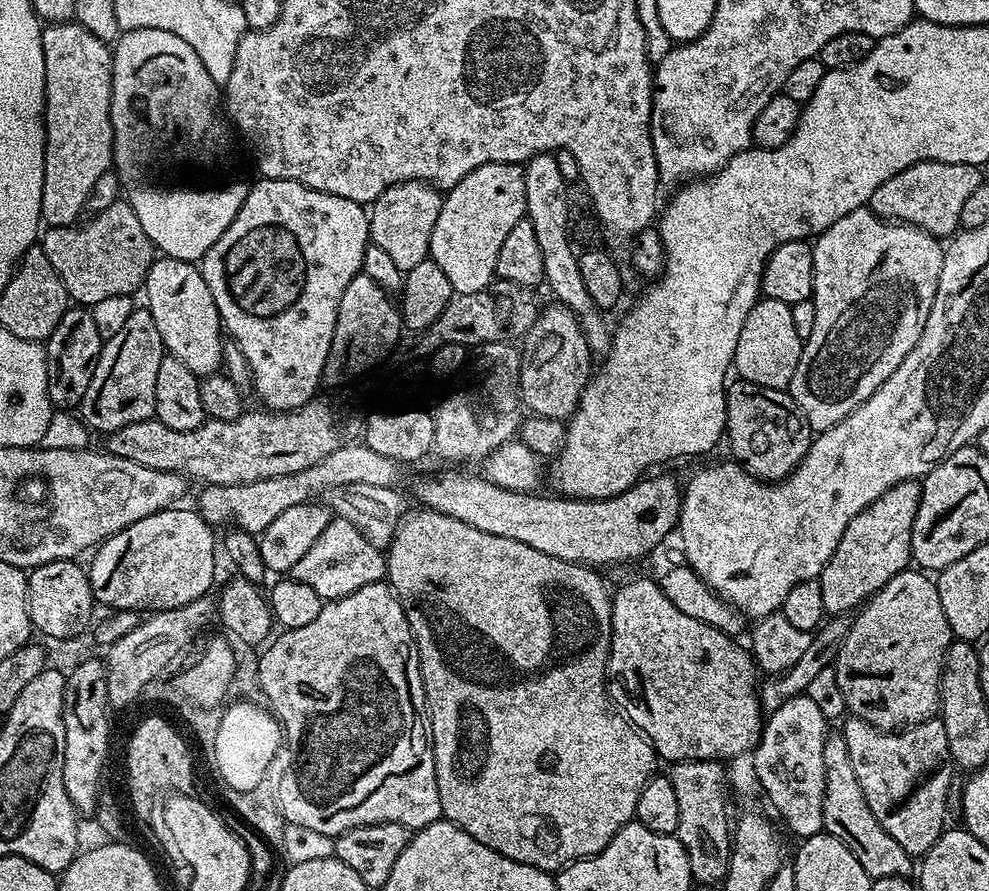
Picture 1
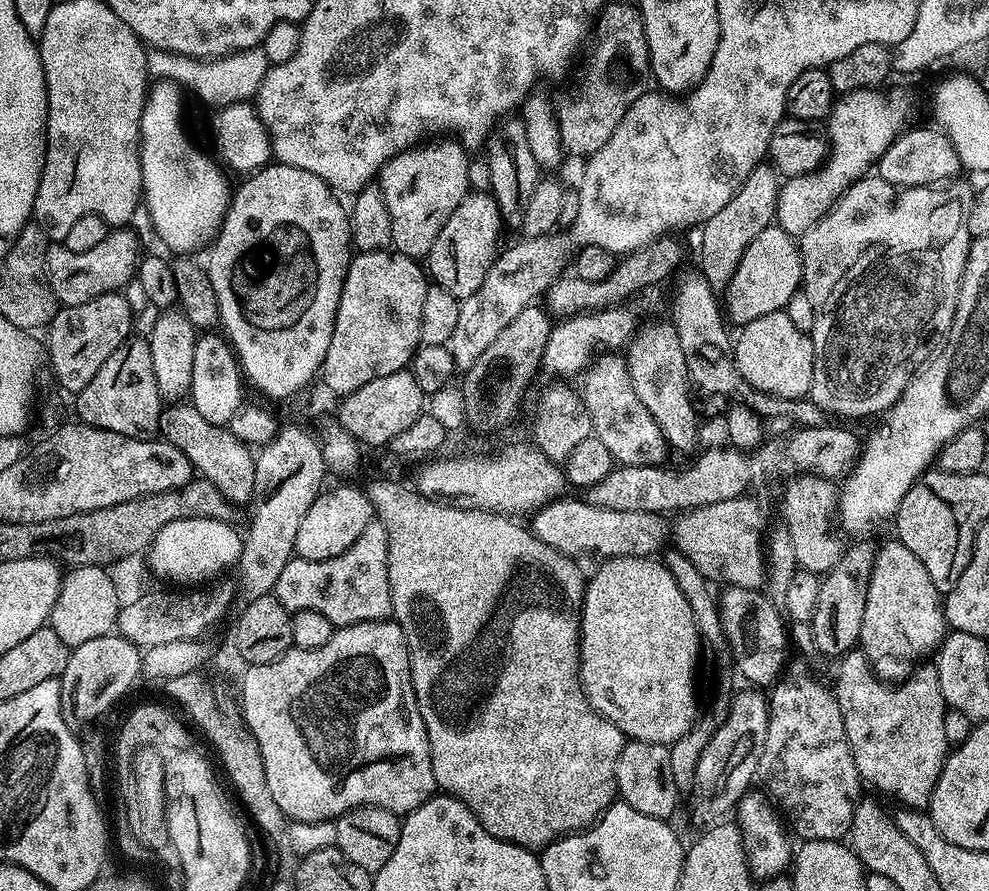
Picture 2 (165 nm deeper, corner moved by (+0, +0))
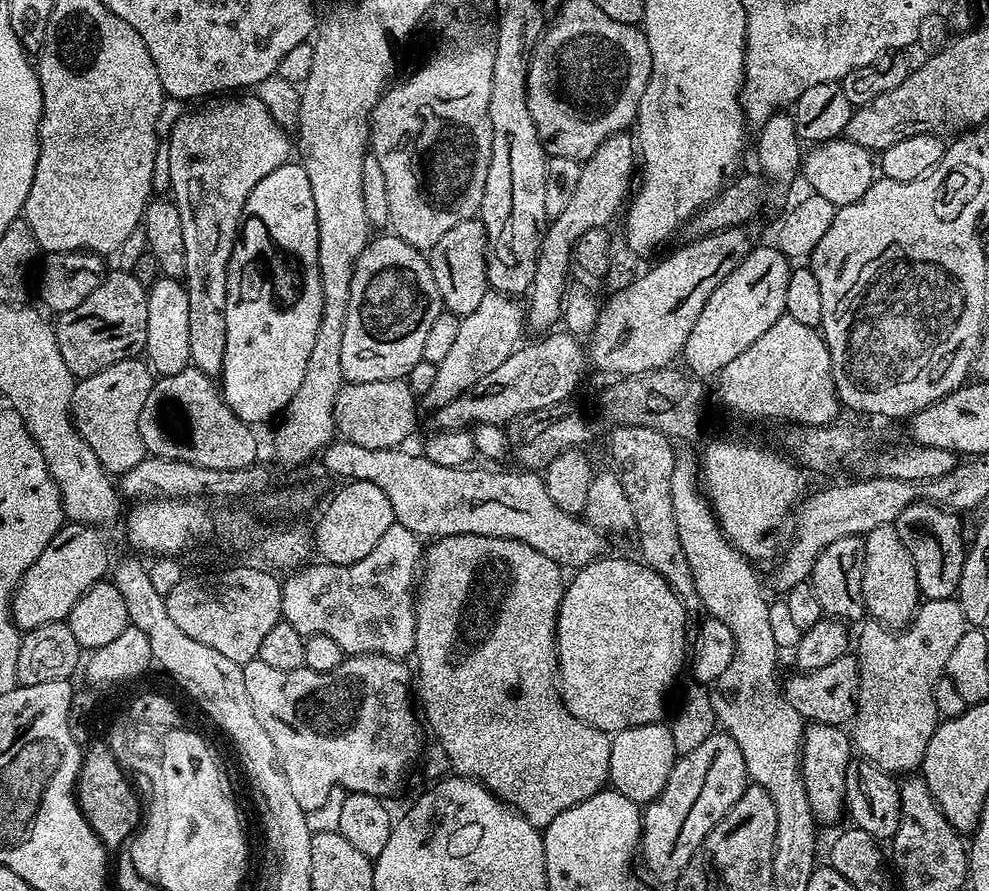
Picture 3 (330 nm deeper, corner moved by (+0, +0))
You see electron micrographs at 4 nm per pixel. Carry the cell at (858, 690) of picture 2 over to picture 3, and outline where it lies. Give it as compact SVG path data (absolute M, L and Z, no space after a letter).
M956 598L924 600L911 620L899 630L871 618L859 625L860 637L857 640L855 637L854 655L860 662L860 689L856 699L856 719L850 725L850 737L855 751L863 759L893 774L912 774L919 769L938 723L936 683L945 675L950 654L969 627L966 614L962 614L962 606Z

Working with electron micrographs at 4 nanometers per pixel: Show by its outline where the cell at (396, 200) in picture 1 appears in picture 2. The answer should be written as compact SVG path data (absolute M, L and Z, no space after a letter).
M438 144L434 148L418 146L400 152L387 160L378 173L378 187L390 212L392 248L411 260L427 257L434 238L438 238L438 230L446 226L446 218L450 218L469 195L468 162L463 156L465 153L452 144Z

